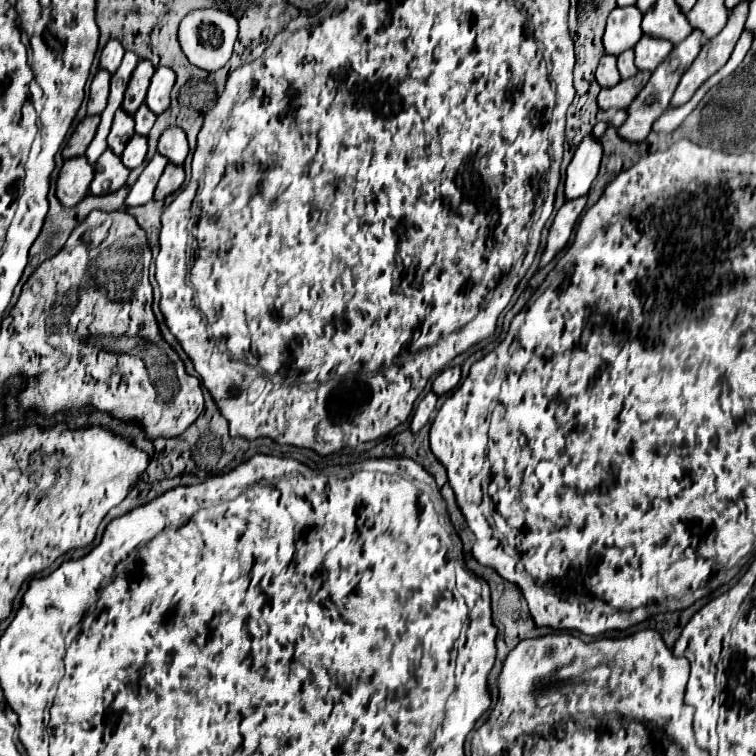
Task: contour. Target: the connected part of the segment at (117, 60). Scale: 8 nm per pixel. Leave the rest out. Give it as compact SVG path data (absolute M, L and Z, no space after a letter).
M111 39L105 49L101 51L101 67L107 69L109 73L113 73L119 65L121 65L121 59L125 55L125 49L123 45L117 41L117 39Z

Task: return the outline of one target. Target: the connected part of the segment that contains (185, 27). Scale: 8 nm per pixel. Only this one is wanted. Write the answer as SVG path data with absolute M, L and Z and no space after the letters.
M193 9L181 21L177 39L185 57L195 67L205 69L205 71L217 71L231 59L233 43L237 39L237 19L221 9Z

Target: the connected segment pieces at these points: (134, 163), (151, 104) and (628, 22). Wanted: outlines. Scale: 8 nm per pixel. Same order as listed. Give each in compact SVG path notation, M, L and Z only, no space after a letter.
M135 133L135 135L131 137L131 141L127 143L121 159L123 159L123 163L125 163L129 169L135 169L135 167L139 167L139 165L143 163L145 155L147 155L147 137Z
M157 67L151 85L149 85L149 93L147 93L147 107L151 111L155 111L157 115L163 113L169 103L171 103L171 89L175 85L175 73L169 67Z
M615 7L607 19L607 29L603 35L603 45L609 55L621 55L627 49L633 49L635 43L643 37L641 29L643 13L635 7Z

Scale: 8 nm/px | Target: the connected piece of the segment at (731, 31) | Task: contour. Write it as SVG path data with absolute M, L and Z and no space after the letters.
M741 1L739 5L735 5L729 11L727 25L721 29L721 33L715 35L713 39L709 39L707 43L703 43L701 53L697 55L697 59L691 63L691 67L681 77L681 81L675 89L675 95L671 99L671 105L687 103L687 99L691 99L691 95L697 91L697 87L707 77L711 77L719 67L723 67L723 63L727 61L727 55L731 55L735 43L739 41L739 35L745 29L747 11L749 11L749 1Z

